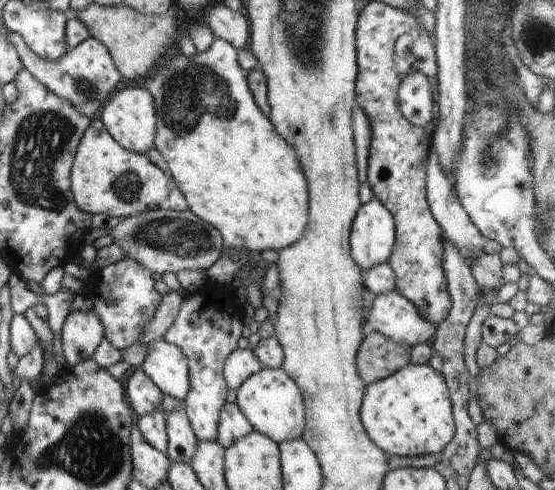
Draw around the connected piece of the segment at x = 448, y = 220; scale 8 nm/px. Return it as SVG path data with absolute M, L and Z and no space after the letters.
M431 150L430 155L428 155L428 161L426 161L426 191L430 211L434 219L442 228L443 235L458 247L460 255L464 259L469 260L477 259L481 255L484 255L484 243L486 243L487 239L480 233L474 223L472 223L466 210L462 207L454 189L454 184L448 179L446 173L444 173L444 169L440 165L440 159L438 159L438 153L434 150Z

